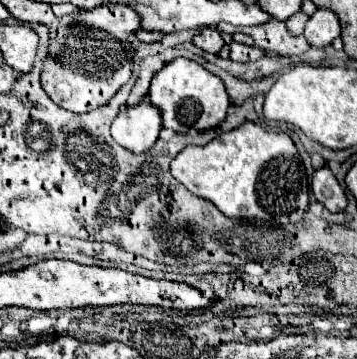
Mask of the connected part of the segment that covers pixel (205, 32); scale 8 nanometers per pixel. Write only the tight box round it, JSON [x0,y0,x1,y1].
[193,28,225,54]

